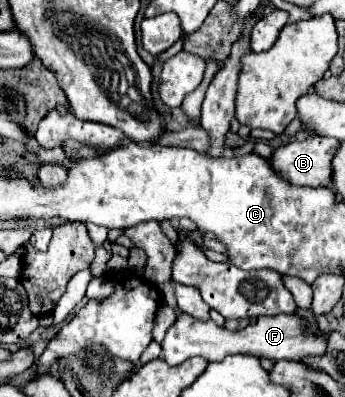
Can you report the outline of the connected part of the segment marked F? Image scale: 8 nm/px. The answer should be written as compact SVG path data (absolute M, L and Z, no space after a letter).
M180 314L176 324L166 332L166 338L162 342L162 358L170 364L182 364L186 358L202 356L208 362L222 360L230 354L252 354L258 358L272 358L272 360L300 360L302 356L314 356L324 350L322 342L326 340L326 332L308 332L304 330L302 320L292 316L262 316L256 322L252 322L248 328L230 332L226 328L218 328L212 320L200 322L188 314Z

